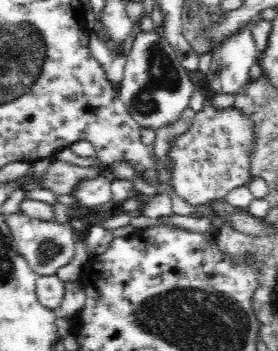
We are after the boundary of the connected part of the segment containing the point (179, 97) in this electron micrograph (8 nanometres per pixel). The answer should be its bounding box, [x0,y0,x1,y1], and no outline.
[118,30,195,131]

